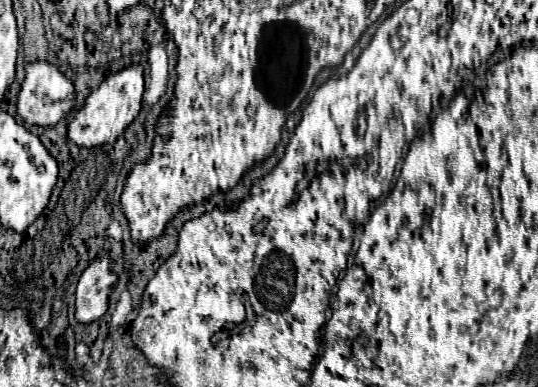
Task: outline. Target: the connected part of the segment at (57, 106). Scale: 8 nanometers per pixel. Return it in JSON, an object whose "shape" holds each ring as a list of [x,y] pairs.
{"shape":[[[37,61],[37,63],[27,67],[27,77],[25,77],[25,83],[19,91],[17,111],[29,125],[53,127],[73,107],[75,107],[75,87],[73,87],[71,79],[67,79],[55,65],[51,65],[47,61]]]}

